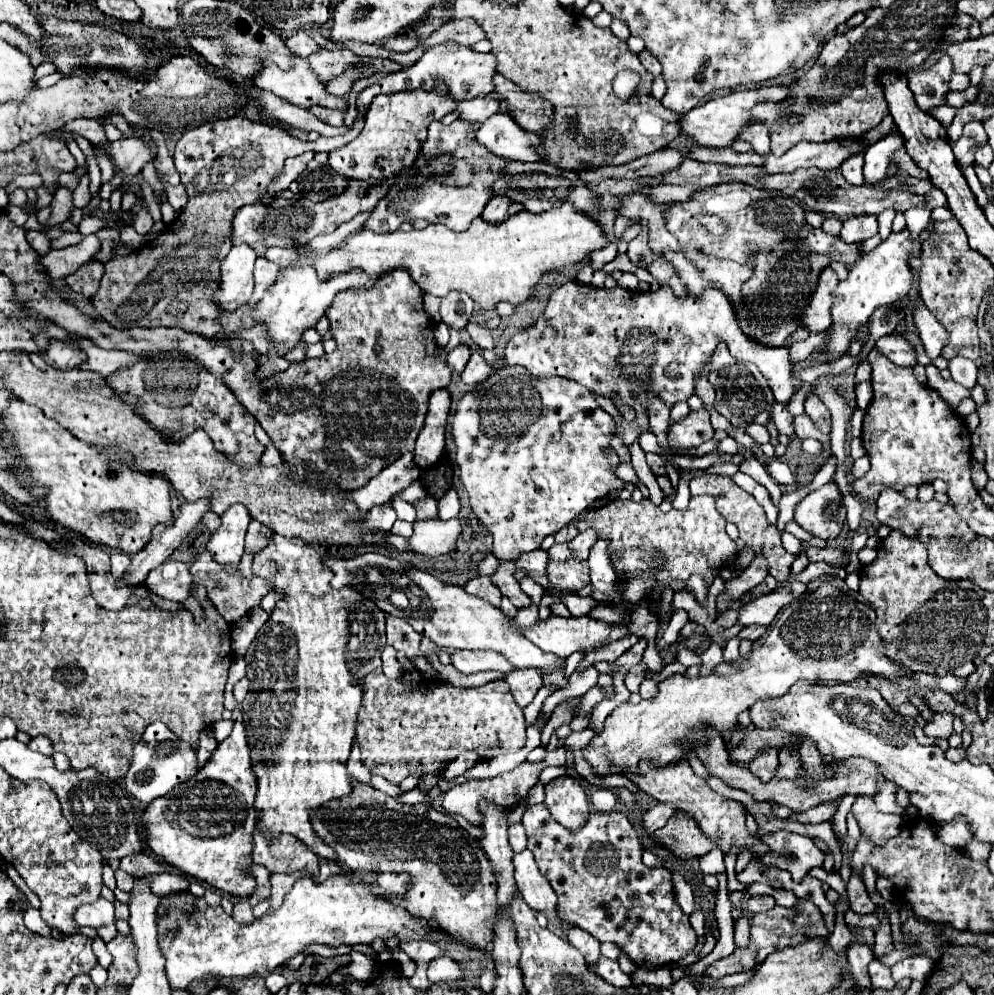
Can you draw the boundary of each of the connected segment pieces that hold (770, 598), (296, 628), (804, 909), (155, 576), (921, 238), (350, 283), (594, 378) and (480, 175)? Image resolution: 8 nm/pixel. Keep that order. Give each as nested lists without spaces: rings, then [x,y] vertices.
[[[793,582],[789,586],[777,586],[775,592],[765,594],[753,602],[749,602],[741,612],[739,612],[739,624],[749,626],[749,624],[763,624],[769,626],[777,612],[791,604],[795,598],[799,598],[803,592],[807,592],[807,584]]]
[[[273,534],[269,538],[269,544],[255,554],[253,558],[253,572],[261,578],[267,578],[269,582],[273,582],[273,588],[275,590],[281,590],[285,592],[285,598],[279,600],[279,604],[275,606],[271,618],[261,626],[261,630],[257,632],[257,638],[251,642],[247,654],[243,656],[245,662],[247,662],[247,678],[249,678],[249,692],[245,696],[245,700],[241,702],[241,712],[243,712],[243,726],[245,726],[245,734],[247,734],[247,742],[249,742],[249,748],[251,748],[251,760],[253,760],[253,774],[255,774],[255,780],[257,780],[257,798],[255,798],[255,812],[257,812],[257,830],[263,832],[263,834],[271,834],[273,838],[279,838],[281,834],[291,834],[295,836],[297,840],[301,840],[311,852],[315,852],[321,860],[331,860],[335,862],[337,860],[337,854],[325,846],[325,842],[321,838],[317,838],[313,826],[311,826],[311,812],[321,808],[323,804],[327,804],[329,800],[335,800],[335,798],[343,798],[347,794],[351,794],[353,786],[351,786],[351,778],[345,770],[345,762],[349,758],[349,752],[353,748],[353,742],[355,742],[355,728],[357,728],[357,716],[359,716],[359,710],[361,710],[361,698],[363,698],[363,678],[373,670],[373,668],[379,668],[381,666],[381,652],[385,648],[385,612],[381,612],[371,600],[363,598],[357,590],[349,590],[349,588],[343,588],[343,590],[335,590],[331,588],[331,578],[333,578],[333,572],[321,562],[321,554],[305,544],[301,538],[285,538],[285,536],[279,536],[279,534]]]
[[[799,900],[795,904],[795,908],[781,908],[781,906],[775,906],[773,910],[765,912],[765,914],[755,914],[753,918],[753,926],[751,926],[751,942],[749,942],[749,948],[745,950],[735,950],[733,956],[727,956],[727,958],[721,958],[717,960],[715,964],[711,964],[707,968],[707,976],[713,976],[713,978],[723,978],[727,974],[735,974],[735,972],[743,972],[743,970],[751,970],[755,966],[759,966],[761,962],[765,962],[765,958],[773,952],[773,950],[783,950],[787,946],[797,946],[809,938],[827,938],[829,932],[827,932],[827,926],[825,926],[825,920],[823,920],[823,914],[821,910],[809,902],[809,900]]]
[[[165,560],[157,570],[151,570],[143,582],[147,590],[173,602],[183,602],[189,598],[191,584],[193,576],[189,574],[189,566],[177,560]]]
[[[929,220],[923,234],[919,234],[917,238],[913,238],[907,228],[901,230],[899,234],[889,234],[889,238],[883,240],[875,250],[863,254],[861,260],[857,260],[853,264],[853,268],[849,270],[849,278],[845,282],[839,282],[839,286],[831,292],[833,328],[831,328],[831,336],[829,336],[829,344],[827,344],[827,350],[829,350],[827,354],[831,358],[841,358],[847,354],[855,332],[867,324],[867,320],[875,308],[895,304],[897,300],[901,300],[903,296],[909,294],[911,284],[913,284],[913,272],[909,266],[909,258],[921,256],[925,240],[929,240],[933,234],[933,226],[935,226],[935,222]]]
[[[307,262],[303,266],[289,266],[279,272],[275,284],[271,284],[265,290],[265,296],[257,302],[253,310],[255,322],[263,324],[267,328],[269,338],[275,342],[275,350],[279,356],[285,356],[289,350],[293,350],[303,330],[313,328],[317,320],[325,314],[325,310],[331,306],[331,300],[337,292],[347,288],[361,288],[361,286],[373,286],[377,278],[369,278],[367,274],[361,274],[361,270],[353,270],[353,274],[337,274],[337,278],[331,278],[329,282],[319,282],[313,266]]]
[[[571,281],[557,288],[543,311],[539,320],[529,330],[519,330],[509,340],[505,348],[507,364],[525,366],[533,376],[563,376],[575,380],[601,396],[619,394],[625,404],[641,402],[645,404],[651,398],[661,398],[669,406],[677,402],[687,402],[689,396],[695,394],[695,372],[705,366],[707,358],[713,354],[717,344],[727,344],[729,354],[741,362],[753,362],[759,372],[767,378],[775,400],[787,404],[795,392],[789,364],[789,348],[763,346],[759,342],[749,340],[737,324],[735,312],[729,306],[729,300],[723,292],[709,288],[699,296],[685,292],[683,296],[675,296],[669,286],[659,286],[649,292],[629,292],[623,288],[599,290],[585,284]]]
[[[455,120],[453,124],[445,126],[441,122],[433,122],[429,126],[427,140],[421,144],[419,156],[421,158],[437,158],[443,154],[449,154],[453,158],[465,158],[467,164],[473,170],[473,180],[465,186],[459,186],[455,180],[425,180],[417,182],[417,188],[411,186],[391,186],[389,194],[379,200],[377,208],[373,210],[371,218],[365,222],[363,228],[377,230],[377,232],[393,232],[397,230],[403,222],[411,222],[415,218],[423,218],[427,222],[441,222],[449,226],[455,232],[465,232],[469,224],[483,214],[485,204],[493,198],[493,184],[499,176],[505,174],[507,160],[495,156],[489,152],[483,144],[475,140],[475,132],[479,130],[481,124],[465,122],[465,120]]]

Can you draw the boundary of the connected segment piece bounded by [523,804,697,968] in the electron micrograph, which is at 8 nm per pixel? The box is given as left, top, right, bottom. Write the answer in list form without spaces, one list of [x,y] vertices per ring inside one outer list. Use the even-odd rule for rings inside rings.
[[[533,804],[525,808],[523,826],[527,834],[527,848],[533,852],[539,872],[549,880],[551,888],[559,896],[559,916],[595,936],[599,942],[617,944],[638,968],[649,963],[651,968],[669,966],[671,962],[683,960],[693,952],[697,944],[697,934],[689,924],[689,916],[683,914],[681,906],[675,900],[671,872],[657,866],[649,868],[641,862],[643,848],[631,826],[631,822],[617,812],[611,814],[589,814],[581,830],[563,830],[561,824],[553,820],[545,804]]]

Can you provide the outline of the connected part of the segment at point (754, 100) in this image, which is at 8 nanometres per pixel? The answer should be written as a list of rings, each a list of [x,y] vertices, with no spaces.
[[[771,86],[771,88],[755,88],[755,90],[735,90],[723,98],[713,98],[697,106],[695,110],[689,110],[689,114],[681,116],[679,124],[687,136],[697,140],[705,148],[729,148],[739,134],[753,124],[751,108],[759,102],[783,102],[789,98],[789,88]]]

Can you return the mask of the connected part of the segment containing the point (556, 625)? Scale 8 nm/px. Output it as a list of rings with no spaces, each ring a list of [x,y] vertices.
[[[549,616],[545,622],[535,622],[529,628],[521,628],[521,634],[525,634],[525,638],[529,638],[535,646],[561,658],[567,658],[573,652],[587,652],[607,646],[609,632],[611,624],[591,620],[589,616]]]

